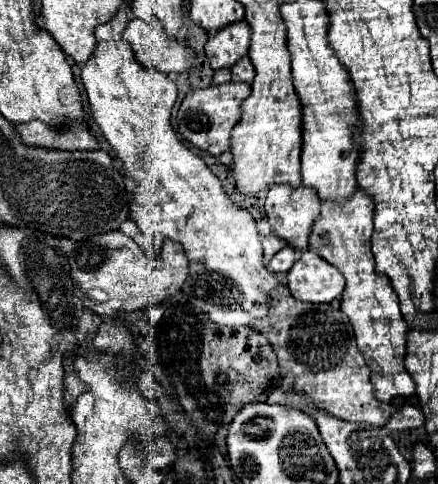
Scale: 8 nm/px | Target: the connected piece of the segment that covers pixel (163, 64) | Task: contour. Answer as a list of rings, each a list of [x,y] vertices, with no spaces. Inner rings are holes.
[[[132,19],[122,37],[132,45],[134,57],[148,71],[184,73],[194,65],[194,51],[188,43],[170,39],[160,23],[148,25],[142,19]]]

